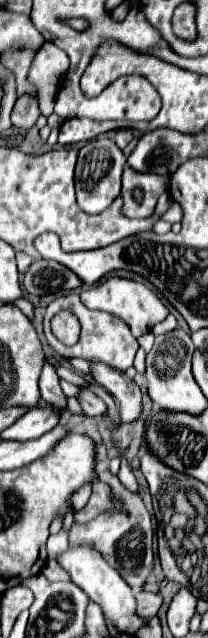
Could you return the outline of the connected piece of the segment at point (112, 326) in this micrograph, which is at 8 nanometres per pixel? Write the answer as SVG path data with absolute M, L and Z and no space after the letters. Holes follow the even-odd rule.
M69 293L69 295L61 295L57 297L55 301L49 303L47 311L45 311L45 321L43 321L43 329L45 329L45 337L49 341L49 345L65 359L71 359L71 357L81 357L81 359L87 359L87 361L97 361L97 363L105 363L107 367L113 367L117 371L127 371L131 365L133 365L133 357L139 349L139 343L137 339L133 339L131 331L129 331L129 325L125 321L121 321L119 317L111 315L111 313L105 313L105 311L93 311L93 309L87 309L81 299L79 299L79 293ZM63 309L69 309L73 311L79 321L81 321L81 333L79 341L73 345L73 347L67 347L63 345L53 333L51 333L51 319L55 313L63 311Z

